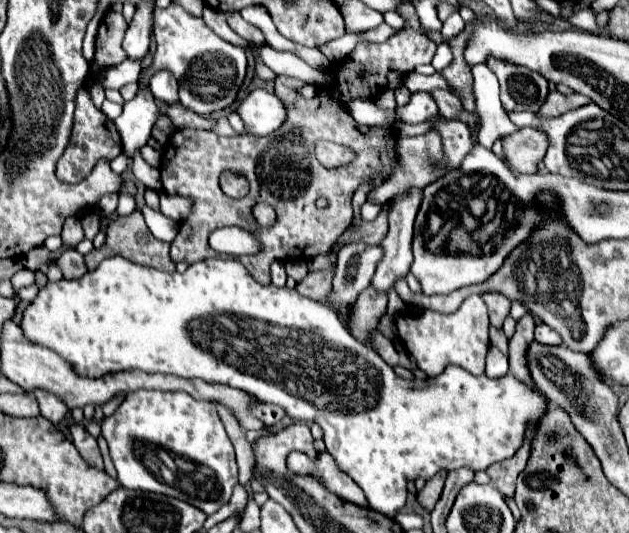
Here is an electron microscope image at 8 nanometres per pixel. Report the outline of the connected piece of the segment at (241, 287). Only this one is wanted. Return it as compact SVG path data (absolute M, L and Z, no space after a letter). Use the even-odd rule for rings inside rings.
M111 257L111 259L105 259L95 271L87 271L81 279L73 279L73 281L61 279L61 281L57 281L57 283L47 283L43 289L39 289L37 297L35 297L35 299L29 303L29 307L23 311L23 317L21 317L21 329L23 329L23 335L27 335L29 341L39 343L39 345L43 345L43 347L55 351L55 353L61 355L63 359L69 359L71 367L75 367L75 373L77 373L77 375L83 375L83 377L103 377L105 373L115 373L115 371L123 371L123 369L139 369L139 371L147 371L147 373L171 373L171 375L177 375L177 377L201 377L201 379L205 379L205 381L219 381L219 383L231 385L231 387L235 387L235 389L249 391L251 397L255 397L255 399L259 399L259 401L263 401L263 403L279 405L281 409L285 409L285 413L287 413L293 421L297 419L297 421L305 421L305 423L307 423L307 421L317 423L317 425L323 429L323 435L325 435L323 439L325 439L327 451L335 457L339 469L345 471L347 475L351 475L351 477L355 479L355 483L363 489L363 493L365 493L367 499L369 499L369 505L371 505L375 511L379 511L379 513L383 513L383 515L389 515L389 517L393 517L393 515L405 505L405 497L407 497L407 479L417 479L417 477L429 479L429 477L433 477L433 475L435 475L437 471L441 471L441 469L447 469L447 471L451 471L451 469L459 469L459 467L471 467L473 471L487 469L491 463L495 463L495 461L503 461L503 459L515 455L515 451L523 445L523 439L525 439L527 429L529 429L533 423L537 423L539 417L541 417L545 411L549 411L549 407L551 407L551 401L547 401L547 397L543 395L543 391L539 391L537 387L527 387L527 385L523 385L523 381L517 381L511 373L507 373L505 377L499 377L499 379L491 379L491 377L487 377L487 375L475 377L475 375L471 375L469 371L463 371L463 369L457 367L457 365L449 365L441 375L437 375L437 377L429 377L429 379L425 379L425 381L421 381L421 379L415 379L415 381L403 379L403 377L395 375L393 367L387 365L383 359L379 359L379 355L375 355L375 351L373 351L369 345L357 341L357 339L347 331L347 327L339 321L339 317L335 315L335 311L329 311L329 309L325 307L323 313L317 315L315 309L313 309L313 303L319 303L319 301L313 301L313 299L309 299L309 297L303 297L303 295L299 295L295 289L289 289L289 287L275 287L275 285L267 285L267 287L263 287L263 285L255 283L255 279L247 273L247 269L245 269L239 261L235 261L235 259L205 259L205 261L199 261L199 263L189 265L189 269L187 269L185 273L177 273L177 271L175 271L175 273L163 273L163 271L157 271L157 269L151 269L151 267L141 267L141 265L129 263L129 261L123 259L123 257ZM193 321L201 321L201 323L203 323L203 343L201 343L201 341L197 343L197 331L195 331L195 341L193 341L193 335L191 335L191 323L193 323Z

